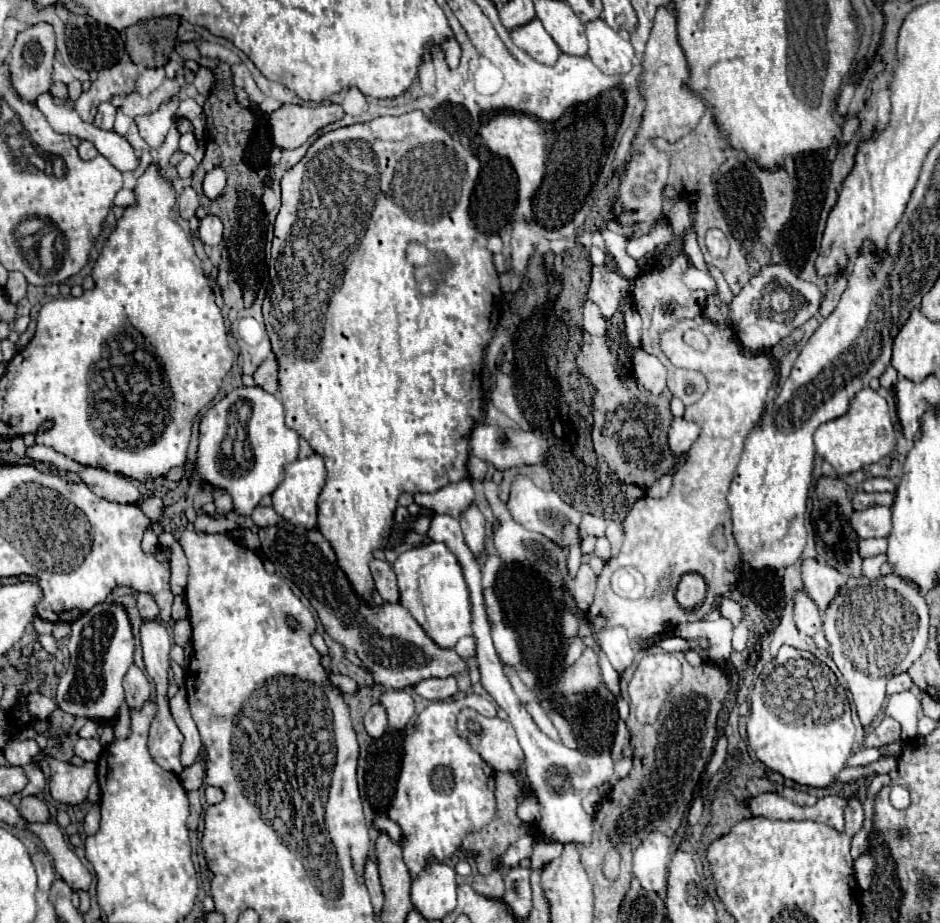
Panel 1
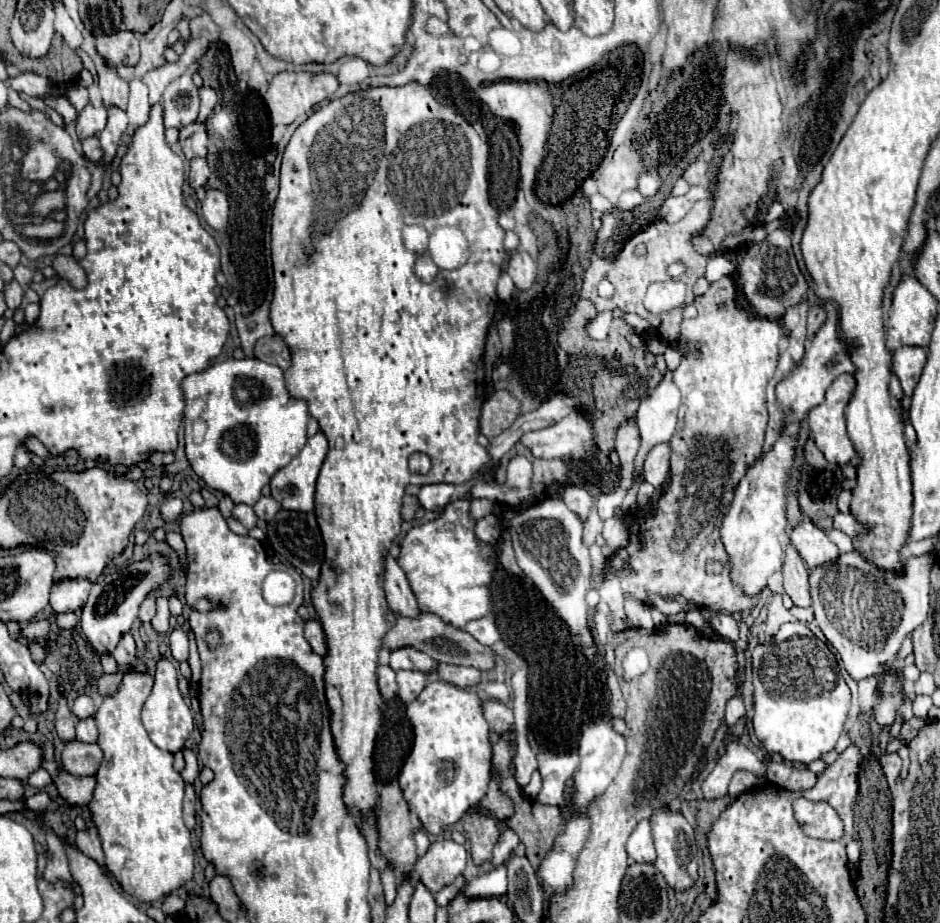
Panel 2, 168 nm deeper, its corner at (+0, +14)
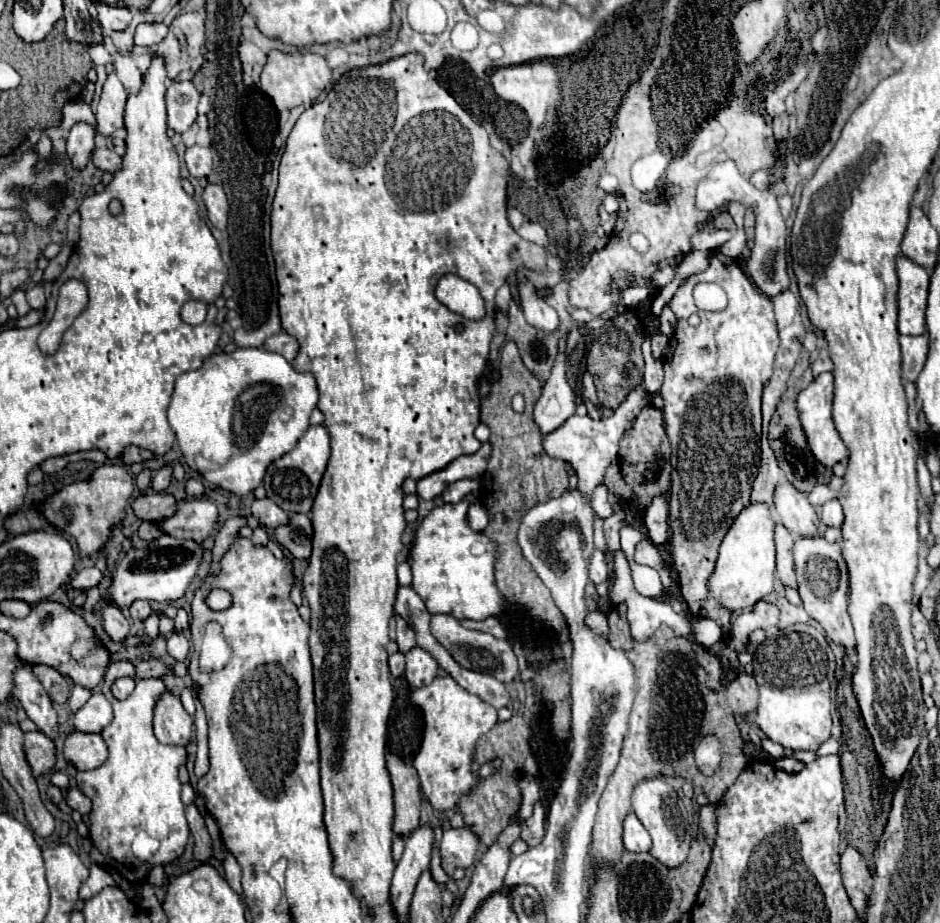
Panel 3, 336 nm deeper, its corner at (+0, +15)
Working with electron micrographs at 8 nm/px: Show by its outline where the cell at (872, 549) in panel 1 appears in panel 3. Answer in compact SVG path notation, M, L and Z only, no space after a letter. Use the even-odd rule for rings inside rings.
M836 499L828 501L824 507L822 507L822 521L828 525L828 527L842 527L844 523L844 513L842 513L842 507Z

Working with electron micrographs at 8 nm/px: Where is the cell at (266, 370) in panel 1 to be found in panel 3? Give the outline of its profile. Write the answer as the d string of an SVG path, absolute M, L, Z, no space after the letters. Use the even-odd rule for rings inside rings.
M280 331L264 341L264 349L272 351L272 353L280 353L286 361L294 361L294 357L298 353L298 341L292 335Z

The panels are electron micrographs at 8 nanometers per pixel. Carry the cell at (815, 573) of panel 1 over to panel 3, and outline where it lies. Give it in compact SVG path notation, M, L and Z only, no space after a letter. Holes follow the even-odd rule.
M782 483L776 487L774 507L780 523L790 533L800 537L820 535L820 519L808 501L808 495L794 489L792 483Z

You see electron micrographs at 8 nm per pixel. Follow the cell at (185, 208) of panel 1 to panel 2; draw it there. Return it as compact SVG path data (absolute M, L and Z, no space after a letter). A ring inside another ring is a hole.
M192 158L190 160L190 174L188 174L188 182L192 188L200 188L206 184L210 176L210 168L206 164L206 158Z

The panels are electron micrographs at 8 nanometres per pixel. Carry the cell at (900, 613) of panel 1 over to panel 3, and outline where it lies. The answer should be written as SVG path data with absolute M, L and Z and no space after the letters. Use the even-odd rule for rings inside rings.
M798 537L794 543L794 563L798 593L806 613L824 627L826 635L836 645L850 653L856 647L856 641L848 617L848 567L842 557L840 543L828 543L824 537Z

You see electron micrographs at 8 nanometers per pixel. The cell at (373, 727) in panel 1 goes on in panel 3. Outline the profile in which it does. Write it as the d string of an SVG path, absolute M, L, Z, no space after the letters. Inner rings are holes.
M394 653L394 655L390 655L388 665L390 665L390 673L392 673L392 677L394 677L394 679L400 677L400 675L404 673L404 655L402 655L402 653Z

